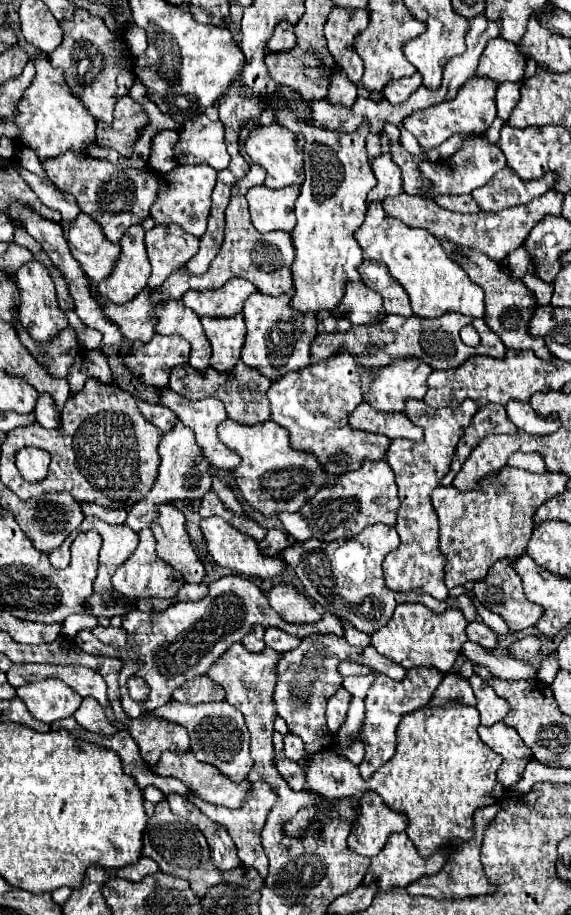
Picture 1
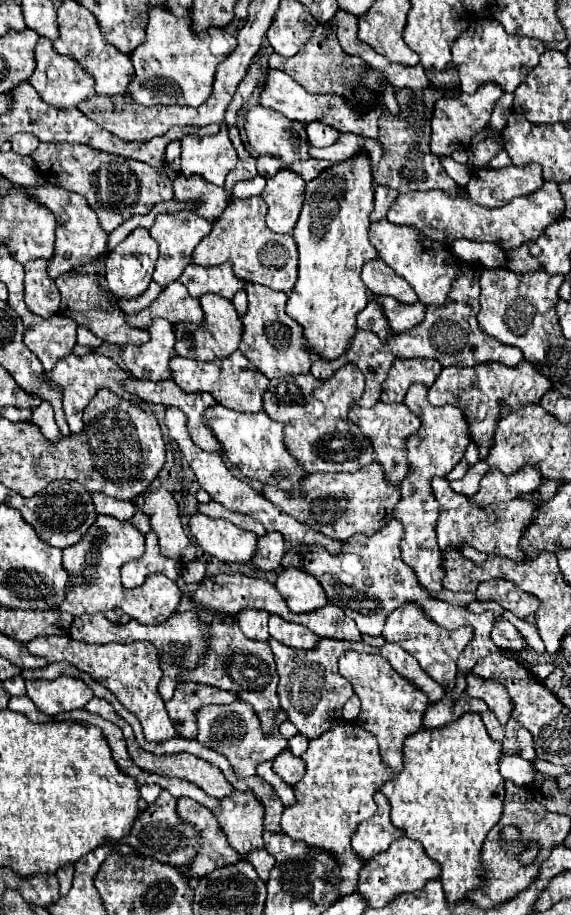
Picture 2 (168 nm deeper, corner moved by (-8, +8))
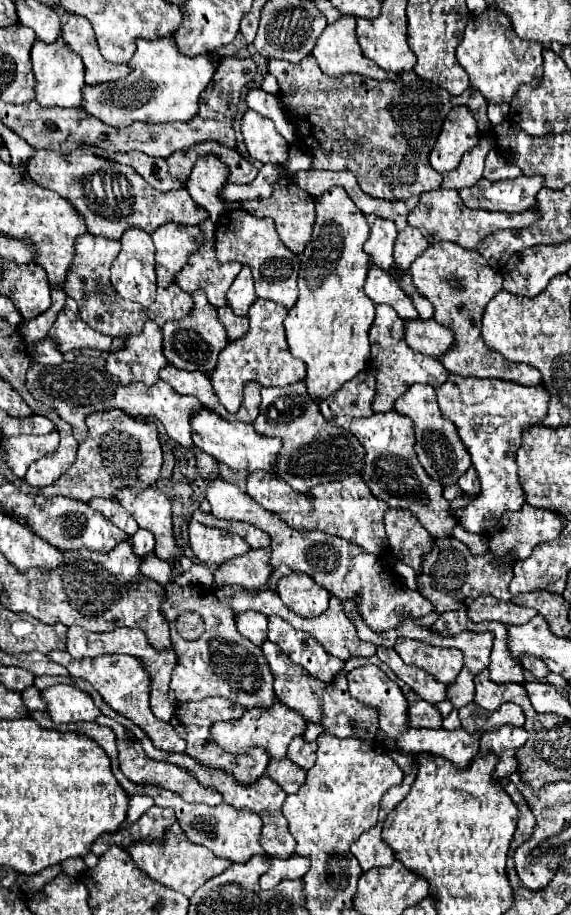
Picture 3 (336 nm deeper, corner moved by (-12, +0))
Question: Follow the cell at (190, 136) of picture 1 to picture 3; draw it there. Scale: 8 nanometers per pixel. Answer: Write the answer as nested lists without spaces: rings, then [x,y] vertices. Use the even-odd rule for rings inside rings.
[[[204,154],[204,158],[198,158],[196,166],[192,166],[192,174],[188,176],[188,194],[210,214],[212,222],[216,222],[224,212],[224,202],[218,200],[218,192],[226,186],[226,182],[228,166],[224,166],[220,158],[214,158],[214,154]]]

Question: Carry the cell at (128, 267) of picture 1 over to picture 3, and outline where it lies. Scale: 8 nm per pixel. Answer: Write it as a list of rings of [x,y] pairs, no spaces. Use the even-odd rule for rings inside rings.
[[[126,230],[120,242],[122,242],[122,250],[118,258],[112,262],[112,270],[110,270],[112,286],[122,298],[148,306],[156,294],[156,262],[154,262],[152,238],[144,230]]]

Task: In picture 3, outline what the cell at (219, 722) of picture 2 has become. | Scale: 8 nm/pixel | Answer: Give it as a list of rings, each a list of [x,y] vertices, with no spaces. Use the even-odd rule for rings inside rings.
[[[276,702],[272,708],[246,710],[244,716],[238,718],[238,722],[230,722],[230,724],[214,722],[212,738],[222,750],[228,750],[230,754],[248,754],[248,750],[252,748],[264,748],[270,760],[284,760],[292,738],[300,738],[304,730],[306,730],[306,722],[302,714],[286,708],[282,702]]]

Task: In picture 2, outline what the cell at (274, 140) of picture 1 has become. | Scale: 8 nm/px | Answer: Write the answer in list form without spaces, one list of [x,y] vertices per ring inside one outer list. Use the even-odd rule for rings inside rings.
[[[252,106],[244,120],[248,142],[258,154],[272,154],[288,164],[308,160],[310,144],[304,124],[288,122],[282,114],[262,106]]]

